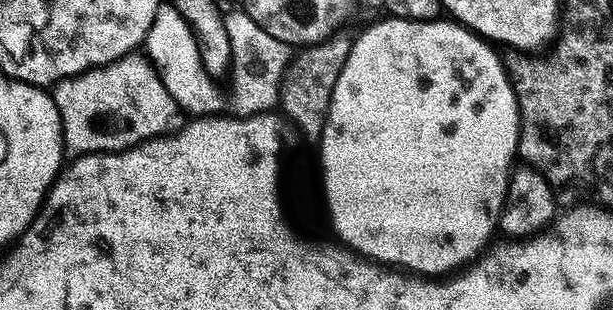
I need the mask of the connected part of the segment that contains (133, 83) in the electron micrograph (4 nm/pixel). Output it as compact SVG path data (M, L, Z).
M143 53L122 55L104 67L62 79L54 84L53 94L63 126L64 148L79 155L125 151L146 139L170 135L181 123L177 101L169 95L151 60Z

